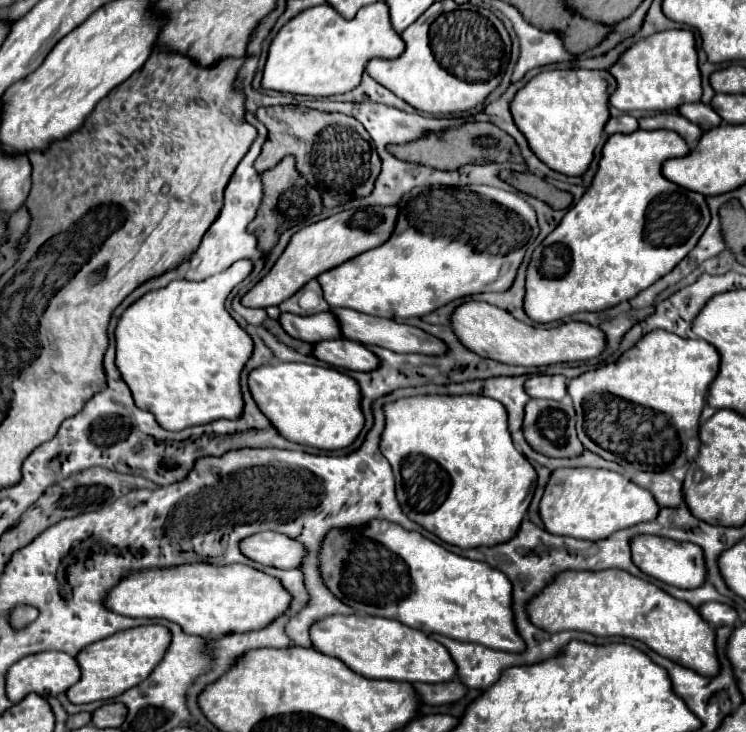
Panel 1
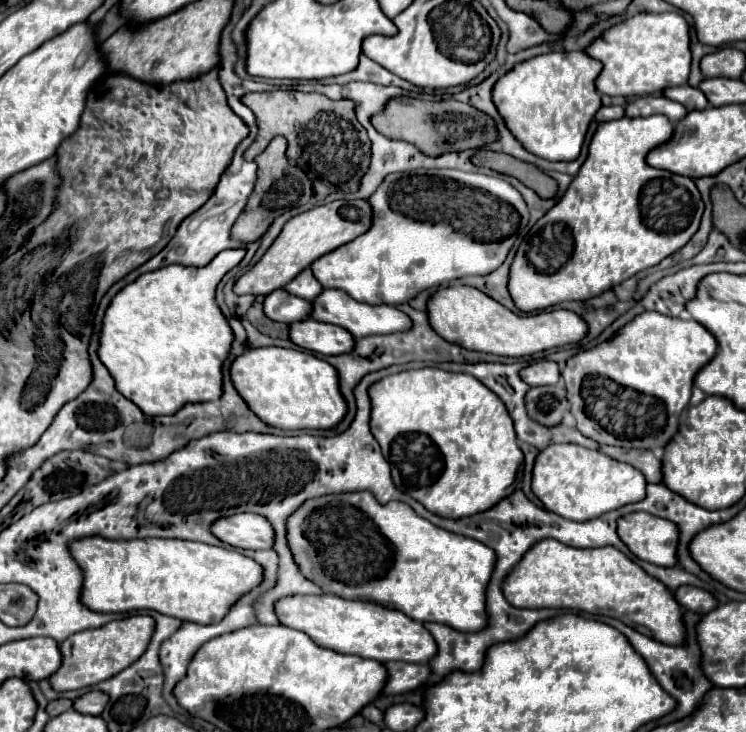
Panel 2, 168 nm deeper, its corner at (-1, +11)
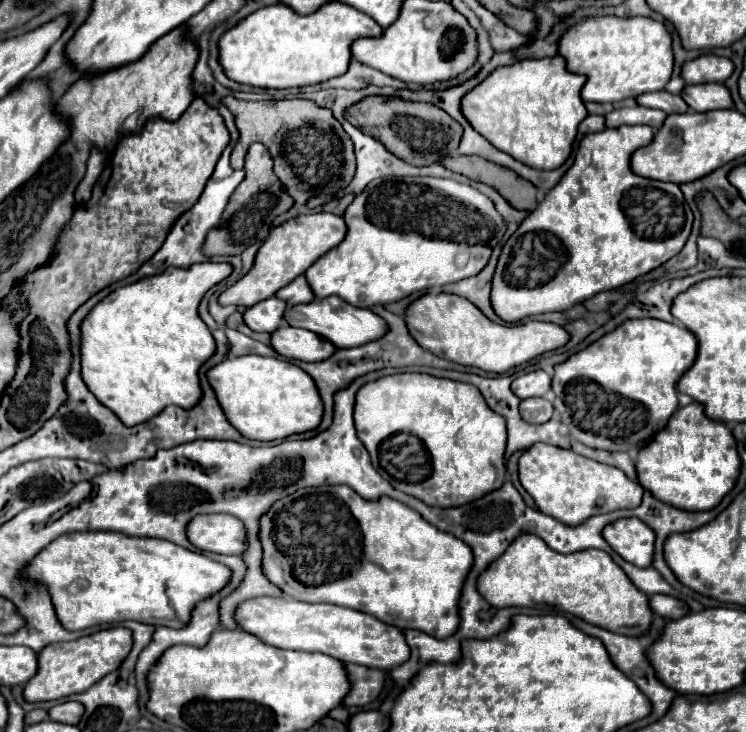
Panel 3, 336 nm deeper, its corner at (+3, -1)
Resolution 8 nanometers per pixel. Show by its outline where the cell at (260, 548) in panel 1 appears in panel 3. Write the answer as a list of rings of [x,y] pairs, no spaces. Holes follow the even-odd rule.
[[[204,514],[188,524],[188,540],[202,552],[242,556],[246,552],[246,528],[230,514]]]

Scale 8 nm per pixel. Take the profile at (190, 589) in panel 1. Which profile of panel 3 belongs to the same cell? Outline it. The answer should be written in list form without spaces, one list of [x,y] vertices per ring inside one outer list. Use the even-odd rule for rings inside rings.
[[[74,532],[56,538],[48,544],[28,566],[26,574],[38,582],[44,582],[54,600],[58,620],[66,630],[84,630],[102,624],[118,624],[124,620],[136,620],[152,626],[184,628],[190,624],[190,612],[198,600],[214,596],[232,578],[232,570],[200,552],[186,550],[166,540],[156,538],[130,538],[118,532]]]

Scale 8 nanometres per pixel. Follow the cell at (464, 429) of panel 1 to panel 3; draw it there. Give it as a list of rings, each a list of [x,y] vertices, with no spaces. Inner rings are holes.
[[[394,374],[368,382],[356,394],[354,406],[356,432],[372,456],[374,468],[396,490],[406,492],[424,504],[440,508],[458,508],[458,496],[476,500],[486,492],[494,492],[498,474],[506,474],[506,424],[502,416],[486,408],[482,394],[462,382],[434,378],[428,374]]]

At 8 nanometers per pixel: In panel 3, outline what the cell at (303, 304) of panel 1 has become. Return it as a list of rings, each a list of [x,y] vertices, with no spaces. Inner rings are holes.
[[[298,276],[296,280],[292,280],[288,286],[284,286],[282,290],[276,292],[276,298],[284,300],[288,306],[296,306],[296,304],[308,304],[314,300],[314,294],[306,282],[304,276]]]

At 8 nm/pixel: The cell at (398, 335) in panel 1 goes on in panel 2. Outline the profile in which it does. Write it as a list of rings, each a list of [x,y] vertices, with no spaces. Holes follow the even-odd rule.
[[[324,290],[320,296],[314,298],[312,302],[312,312],[310,312],[310,318],[318,320],[318,322],[342,322],[338,326],[346,328],[354,338],[364,338],[364,336],[372,336],[372,334],[390,334],[390,332],[402,332],[406,328],[410,328],[410,318],[400,312],[398,308],[394,306],[388,306],[388,304],[378,304],[378,306],[372,306],[372,304],[362,304],[350,296],[346,296],[346,292],[340,292],[340,290]]]

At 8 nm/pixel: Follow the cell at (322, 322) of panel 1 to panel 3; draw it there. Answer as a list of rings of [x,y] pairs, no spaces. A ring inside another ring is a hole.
[[[276,296],[258,302],[256,306],[248,308],[244,312],[244,322],[256,330],[256,332],[274,332],[276,326],[284,324],[284,312],[286,312],[286,304],[282,300],[278,300]],[[282,322],[282,324],[276,324]]]

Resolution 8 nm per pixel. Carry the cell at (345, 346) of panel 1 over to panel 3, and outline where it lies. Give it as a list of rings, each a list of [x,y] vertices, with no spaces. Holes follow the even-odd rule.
[[[282,326],[272,334],[272,346],[278,354],[304,362],[326,360],[336,352],[336,346],[314,332]]]

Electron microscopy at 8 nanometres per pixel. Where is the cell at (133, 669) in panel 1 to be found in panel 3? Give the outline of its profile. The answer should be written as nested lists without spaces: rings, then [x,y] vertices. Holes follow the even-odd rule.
[[[108,628],[72,642],[50,644],[38,654],[38,672],[26,684],[24,698],[28,702],[42,702],[86,692],[86,688],[102,680],[102,676],[114,672],[114,668],[120,668],[122,660],[126,660],[126,656],[130,654],[132,644],[132,632],[126,628]]]

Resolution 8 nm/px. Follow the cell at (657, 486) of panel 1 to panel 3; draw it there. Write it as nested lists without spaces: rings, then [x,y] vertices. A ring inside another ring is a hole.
[[[574,442],[572,444],[572,450],[580,456],[586,456],[586,458],[592,458],[596,462],[602,462],[602,464],[608,464],[608,466],[614,466],[614,468],[620,468],[630,480],[636,480],[636,468],[634,468],[634,460],[630,458],[630,454],[626,452],[606,452],[606,450],[594,450],[594,448],[588,448],[580,442]]]

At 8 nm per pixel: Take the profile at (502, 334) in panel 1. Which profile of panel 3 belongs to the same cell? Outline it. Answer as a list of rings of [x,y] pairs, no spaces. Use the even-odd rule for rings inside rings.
[[[444,292],[424,294],[414,300],[406,310],[406,324],[414,340],[432,354],[496,374],[506,372],[518,364],[526,364],[546,352],[558,350],[570,340],[570,334],[562,326],[550,322],[528,320],[524,324],[510,326],[496,324],[488,320],[470,300]]]

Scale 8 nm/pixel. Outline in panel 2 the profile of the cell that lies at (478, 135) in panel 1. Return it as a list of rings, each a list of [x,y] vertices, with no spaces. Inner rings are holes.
[[[390,98],[382,112],[374,114],[372,126],[384,134],[386,138],[404,140],[414,144],[426,156],[440,156],[442,152],[456,150],[478,150],[482,144],[488,144],[496,138],[496,130],[492,120],[470,104],[462,104],[456,100],[418,100],[418,98]]]

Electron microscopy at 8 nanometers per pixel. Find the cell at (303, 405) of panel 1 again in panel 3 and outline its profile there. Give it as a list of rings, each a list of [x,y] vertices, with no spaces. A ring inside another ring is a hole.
[[[256,354],[238,356],[208,370],[208,382],[230,424],[246,438],[262,442],[284,440],[292,434],[316,430],[322,422],[322,398],[318,396],[318,388],[314,388],[314,380],[290,362]]]

